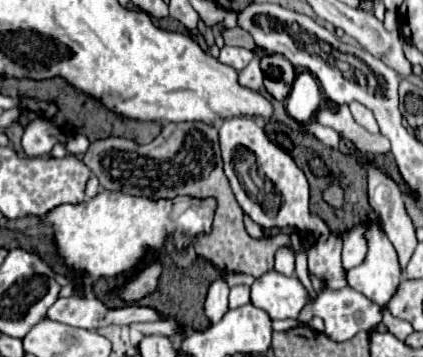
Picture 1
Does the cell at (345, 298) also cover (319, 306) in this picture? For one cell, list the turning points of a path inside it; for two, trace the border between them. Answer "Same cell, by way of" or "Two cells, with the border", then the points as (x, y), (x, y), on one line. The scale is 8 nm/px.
Same cell, by way of (332, 300)

